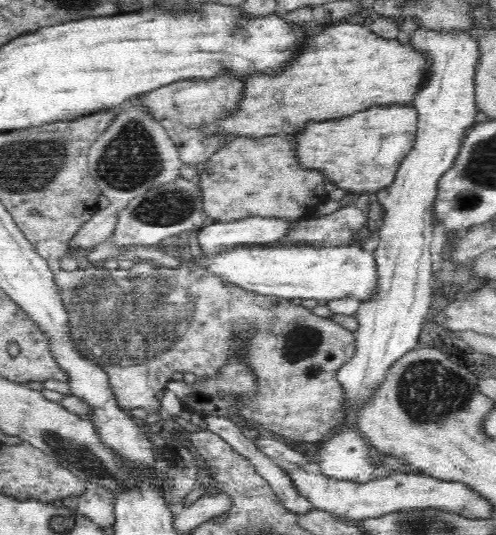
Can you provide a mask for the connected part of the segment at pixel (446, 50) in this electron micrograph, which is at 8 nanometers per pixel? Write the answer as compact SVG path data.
M439 29L416 30L411 34L410 45L430 57L430 72L428 80L424 80L424 88L416 93L416 100L412 100L418 114L417 139L412 150L401 162L395 179L390 186L375 192L377 201L384 208L383 223L379 228L379 243L374 251L376 268L378 268L378 295L374 299L361 301L354 317L360 325L354 333L356 338L356 352L350 362L338 369L335 378L347 394L346 414L342 426L334 432L330 439L318 445L318 452L314 456L314 463L318 463L320 474L331 476L338 480L349 480L366 483L378 478L375 472L372 452L368 448L368 440L357 426L355 415L360 404L370 400L373 393L381 388L381 382L392 367L404 354L419 347L419 337L423 324L428 320L428 310L433 303L434 280L431 271L430 242L434 230L435 213L434 202L438 194L440 177L454 164L465 138L465 131L472 128L478 111L475 101L475 68L480 60L479 40L475 39L471 30L452 30L439 32Z

